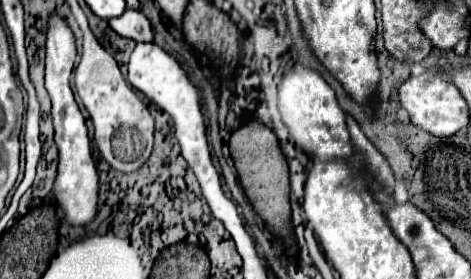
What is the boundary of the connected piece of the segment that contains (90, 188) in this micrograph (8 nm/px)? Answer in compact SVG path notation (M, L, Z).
M58 16L50 18L48 36L46 36L46 90L52 100L52 122L54 122L54 142L60 152L58 160L58 176L54 180L54 202L62 210L64 220L70 226L86 226L98 214L98 170L92 160L88 130L84 124L84 116L74 100L70 88L70 74L76 60L76 44L74 34Z

